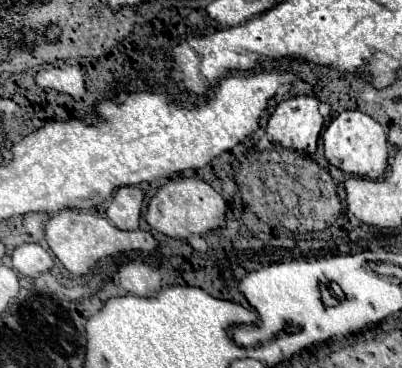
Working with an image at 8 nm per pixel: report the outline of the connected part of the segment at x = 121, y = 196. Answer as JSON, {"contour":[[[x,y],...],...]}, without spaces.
{"contour":[[[120,187],[106,209],[108,219],[122,231],[136,231],[144,195],[138,187]]]}

